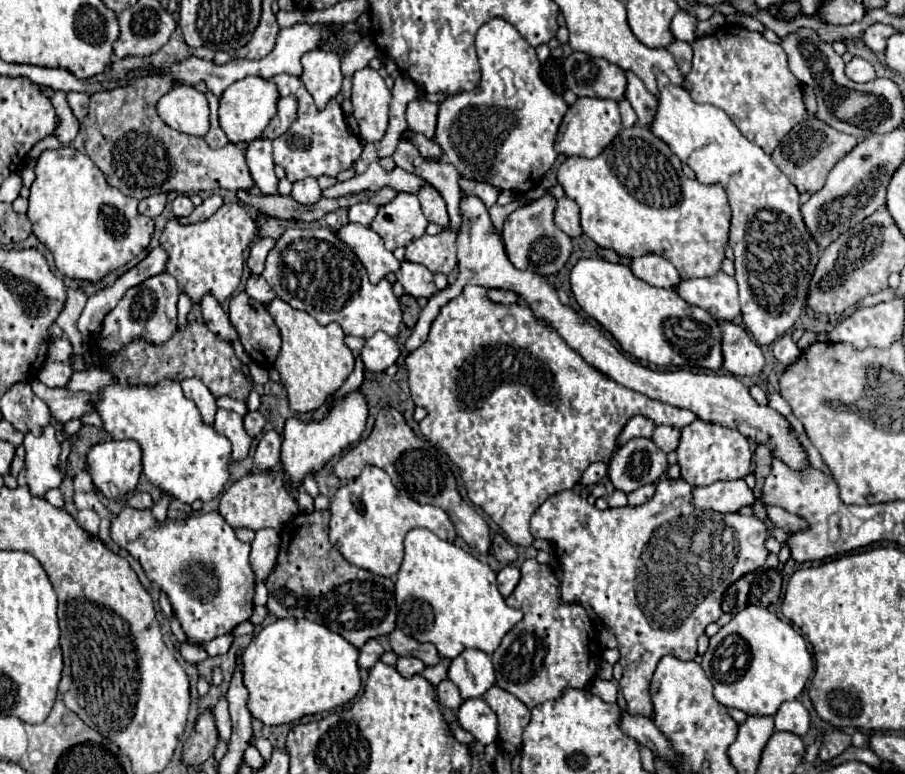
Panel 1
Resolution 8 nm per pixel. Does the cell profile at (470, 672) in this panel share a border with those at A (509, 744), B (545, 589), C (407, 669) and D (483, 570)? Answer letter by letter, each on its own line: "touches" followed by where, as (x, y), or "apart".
A: touches (487, 690)
B: touches (493, 669)
C: apart
D: touches (470, 648)

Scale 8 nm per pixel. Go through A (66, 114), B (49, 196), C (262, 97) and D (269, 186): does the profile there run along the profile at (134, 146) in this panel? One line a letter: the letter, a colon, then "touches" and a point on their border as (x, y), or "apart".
A: touches (77, 133)
B: touches (103, 173)
C: touches (235, 143)
D: touches (248, 167)

